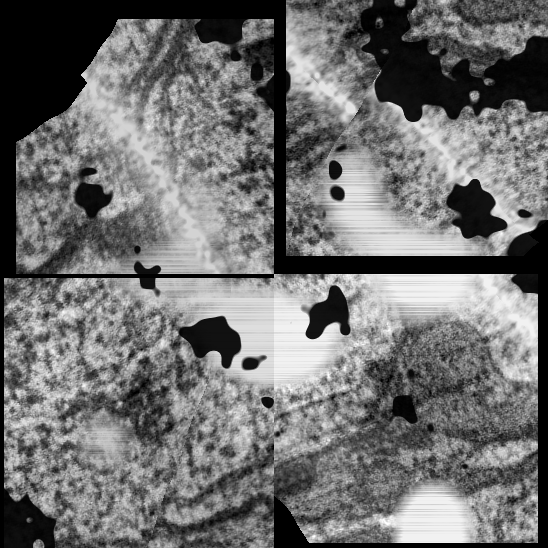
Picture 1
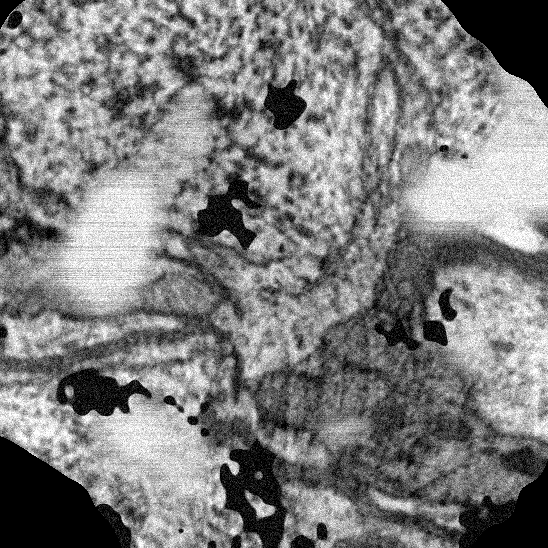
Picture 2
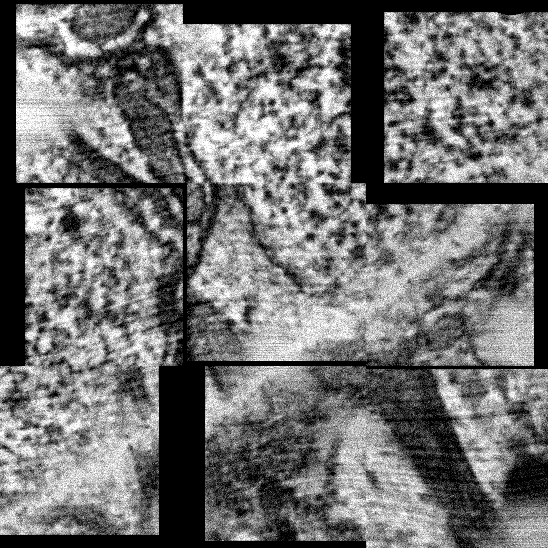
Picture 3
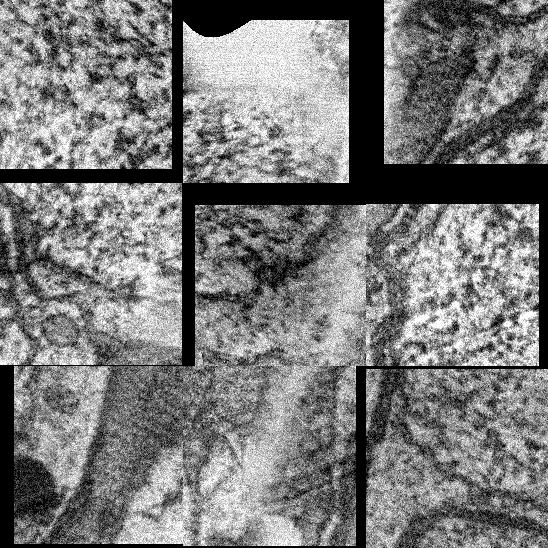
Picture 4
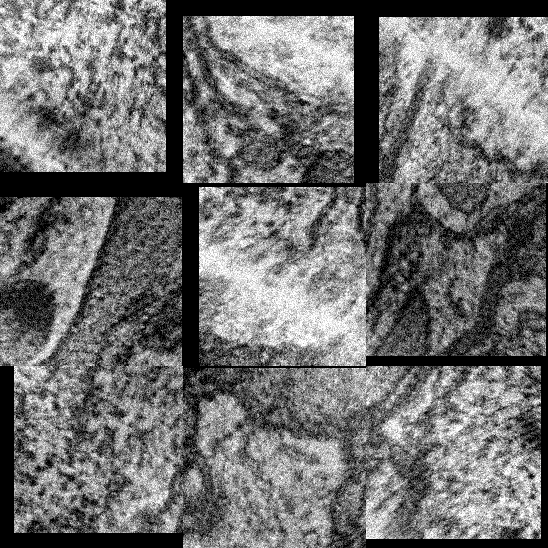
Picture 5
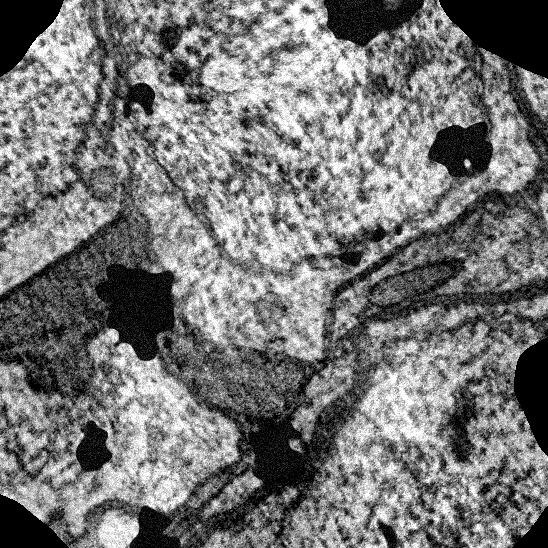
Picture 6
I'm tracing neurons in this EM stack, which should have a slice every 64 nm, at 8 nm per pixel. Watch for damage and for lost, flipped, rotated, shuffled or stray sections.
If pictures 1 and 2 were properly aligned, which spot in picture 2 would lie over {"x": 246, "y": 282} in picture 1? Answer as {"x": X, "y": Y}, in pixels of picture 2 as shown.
{"x": 35, "y": 12}

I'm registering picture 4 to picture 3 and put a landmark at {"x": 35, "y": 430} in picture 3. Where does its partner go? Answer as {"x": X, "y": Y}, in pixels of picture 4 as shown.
{"x": 491, "y": 425}

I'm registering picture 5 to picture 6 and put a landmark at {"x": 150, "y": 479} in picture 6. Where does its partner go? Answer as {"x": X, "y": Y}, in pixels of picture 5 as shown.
{"x": 296, "y": 538}

